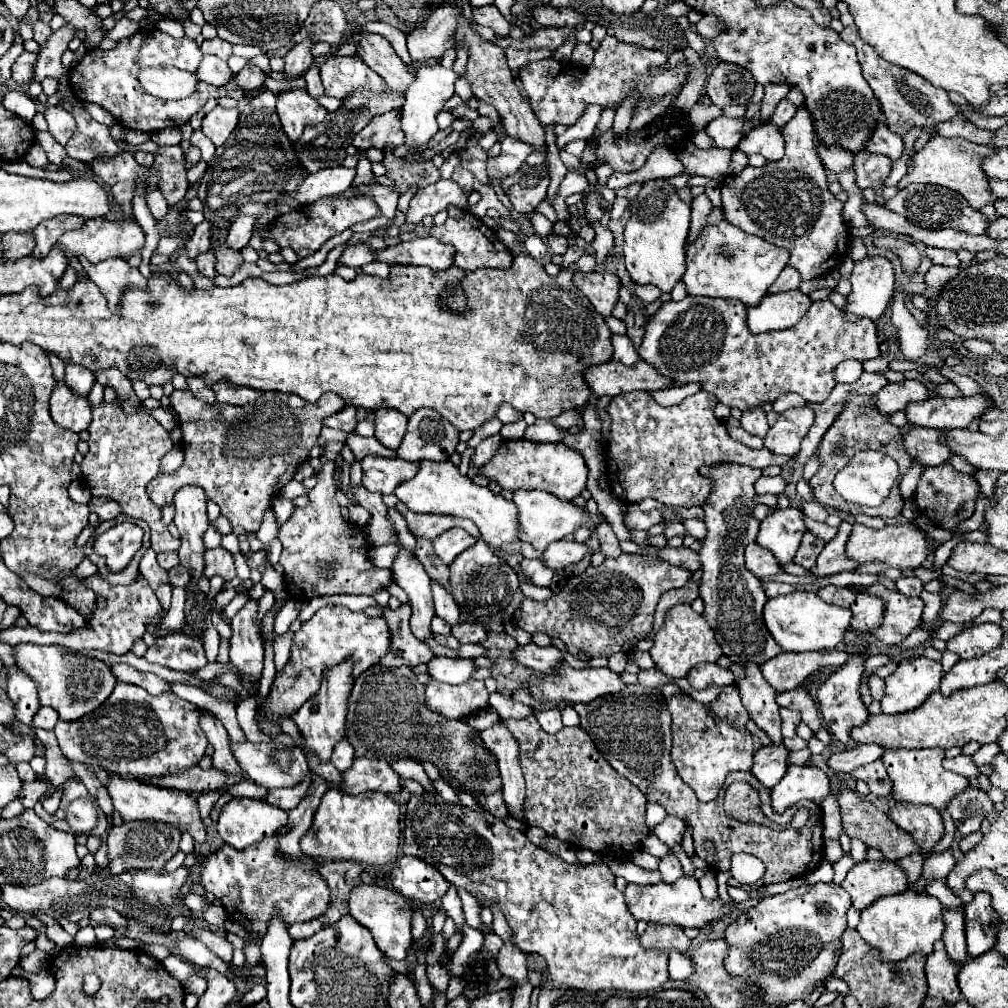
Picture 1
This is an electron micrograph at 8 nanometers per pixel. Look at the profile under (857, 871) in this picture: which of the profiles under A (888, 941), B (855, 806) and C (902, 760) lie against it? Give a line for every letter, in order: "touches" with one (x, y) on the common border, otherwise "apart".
A: touches (884, 896)
B: touches (888, 860)
C: apart

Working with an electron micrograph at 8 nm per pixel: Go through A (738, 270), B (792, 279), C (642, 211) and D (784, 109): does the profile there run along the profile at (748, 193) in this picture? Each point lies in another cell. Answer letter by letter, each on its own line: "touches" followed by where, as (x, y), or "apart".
A: touches (761, 238)
B: touches (796, 269)
C: apart
D: touches (791, 119)

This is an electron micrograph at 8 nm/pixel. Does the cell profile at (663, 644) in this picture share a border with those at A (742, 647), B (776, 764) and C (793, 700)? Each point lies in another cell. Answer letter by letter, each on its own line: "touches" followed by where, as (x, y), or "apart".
A: touches (713, 633)
B: apart
C: apart

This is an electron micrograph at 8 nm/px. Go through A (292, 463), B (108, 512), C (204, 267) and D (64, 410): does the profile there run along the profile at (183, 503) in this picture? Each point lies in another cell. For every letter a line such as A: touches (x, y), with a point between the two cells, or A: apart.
A: touches (191, 485)
B: apart
C: apart
D: apart

